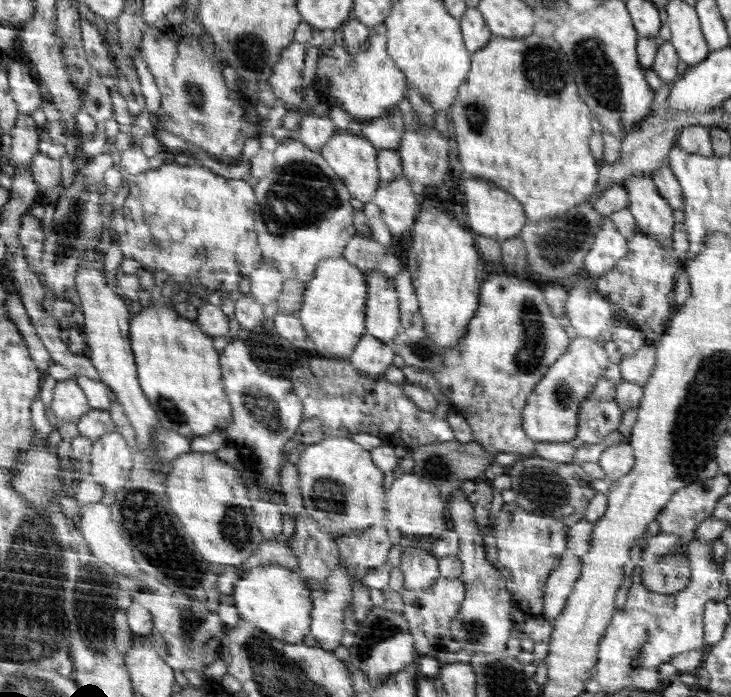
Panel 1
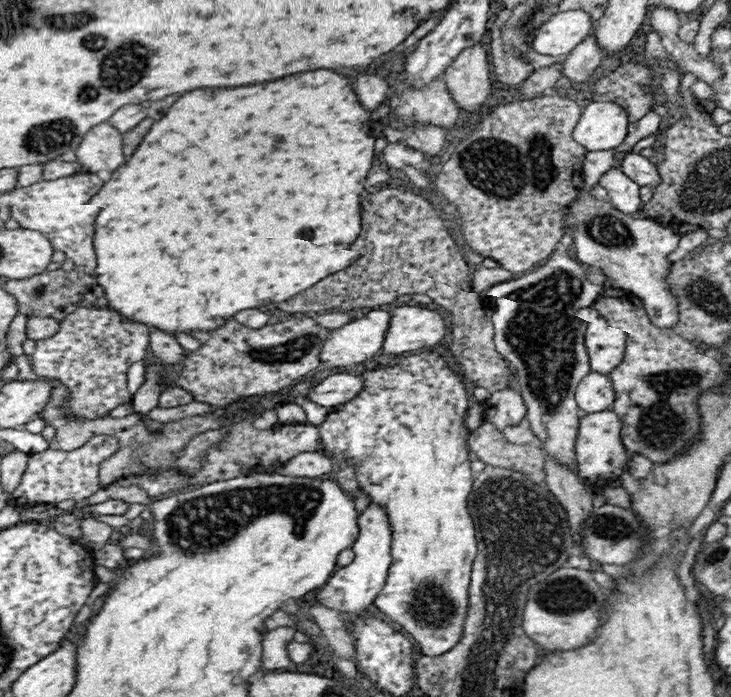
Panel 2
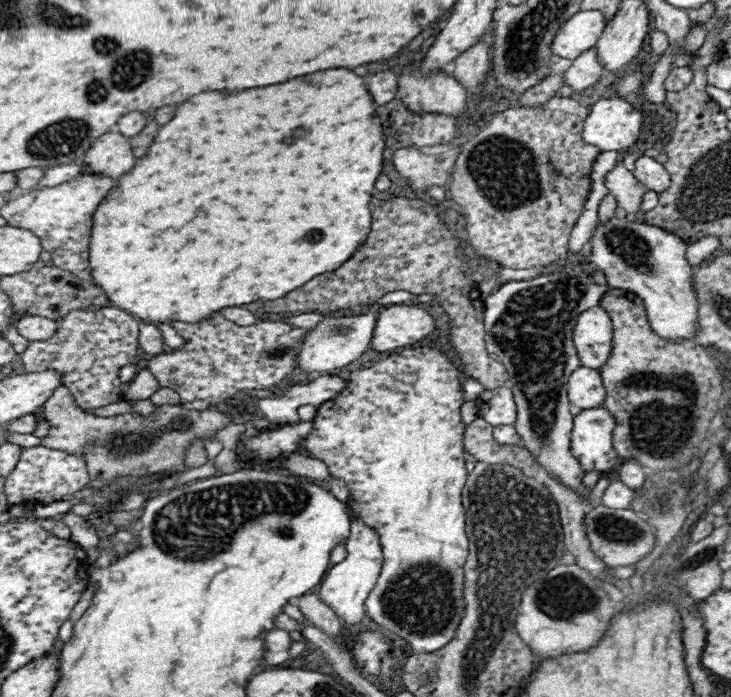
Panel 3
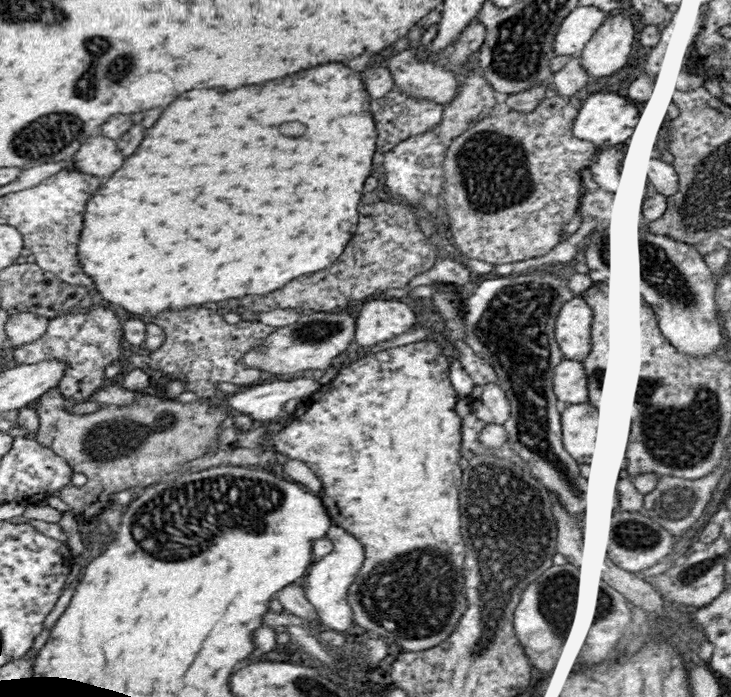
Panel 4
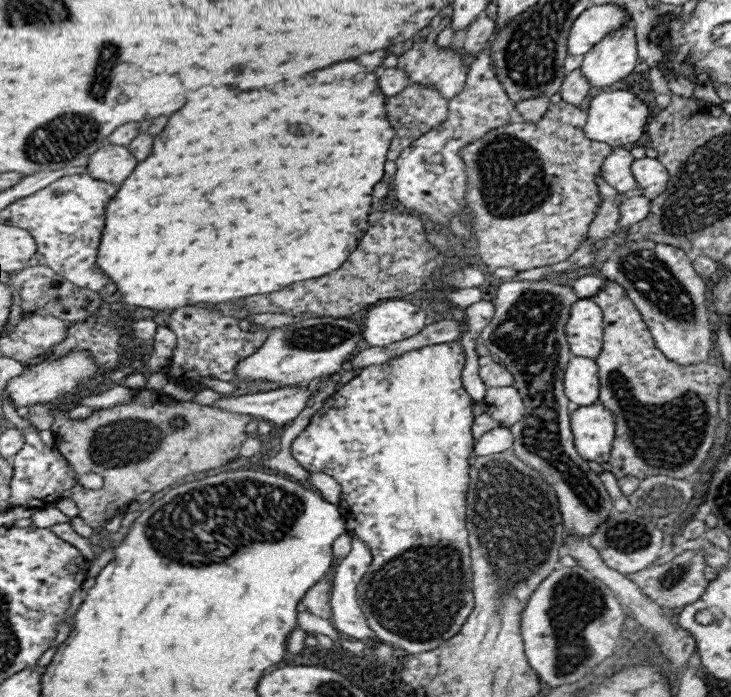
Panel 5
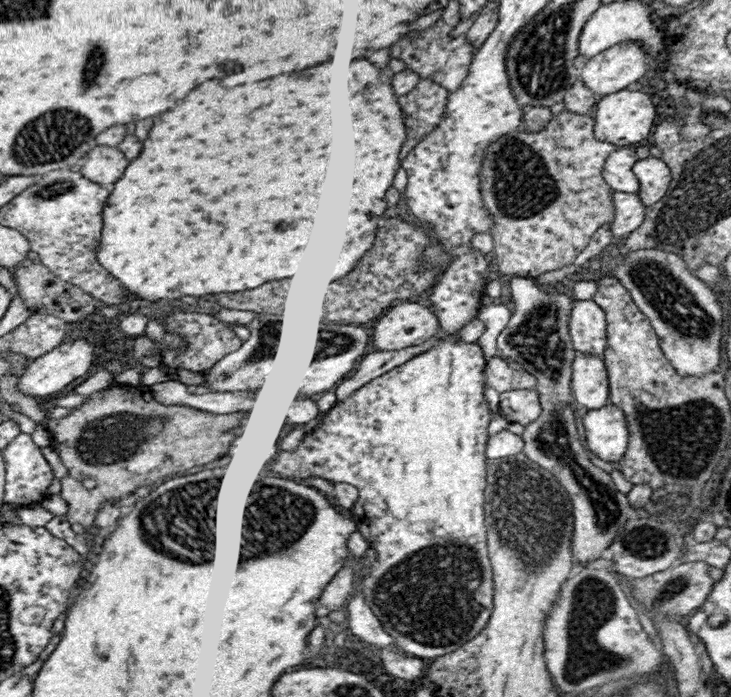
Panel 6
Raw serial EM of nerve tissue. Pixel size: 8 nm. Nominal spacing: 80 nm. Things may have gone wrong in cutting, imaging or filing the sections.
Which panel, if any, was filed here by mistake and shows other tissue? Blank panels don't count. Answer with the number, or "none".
1

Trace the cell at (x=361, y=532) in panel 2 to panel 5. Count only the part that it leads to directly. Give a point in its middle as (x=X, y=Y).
(x=346, y=618)

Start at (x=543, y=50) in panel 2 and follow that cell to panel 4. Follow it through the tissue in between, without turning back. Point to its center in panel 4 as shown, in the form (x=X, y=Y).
(x=581, y=23)

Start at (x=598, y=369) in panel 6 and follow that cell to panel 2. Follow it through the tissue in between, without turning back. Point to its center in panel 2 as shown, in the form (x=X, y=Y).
(x=594, y=394)

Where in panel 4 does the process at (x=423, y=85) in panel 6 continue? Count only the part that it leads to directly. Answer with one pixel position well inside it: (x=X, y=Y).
(x=398, y=117)

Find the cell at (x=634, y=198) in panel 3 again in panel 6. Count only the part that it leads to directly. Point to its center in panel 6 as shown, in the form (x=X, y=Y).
(x=617, y=169)

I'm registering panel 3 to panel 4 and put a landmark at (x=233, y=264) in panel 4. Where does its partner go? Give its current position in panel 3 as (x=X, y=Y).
(x=242, y=266)

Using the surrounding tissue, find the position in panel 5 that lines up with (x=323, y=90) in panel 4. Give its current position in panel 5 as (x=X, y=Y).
(x=331, y=92)

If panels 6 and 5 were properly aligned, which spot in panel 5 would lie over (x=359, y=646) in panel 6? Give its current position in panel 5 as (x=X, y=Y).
(x=343, y=642)

